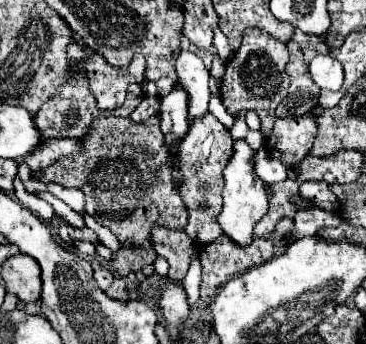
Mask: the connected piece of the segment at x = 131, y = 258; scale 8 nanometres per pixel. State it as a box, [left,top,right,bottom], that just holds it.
[37,116,187,276]

